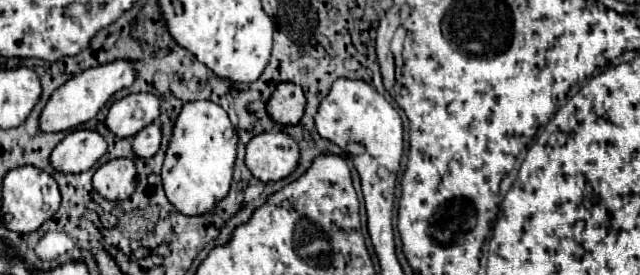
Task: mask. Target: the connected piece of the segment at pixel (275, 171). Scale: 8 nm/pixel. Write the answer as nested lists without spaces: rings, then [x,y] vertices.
[[[279,130],[261,132],[247,142],[245,164],[261,182],[275,182],[289,176],[299,162],[299,146]]]

